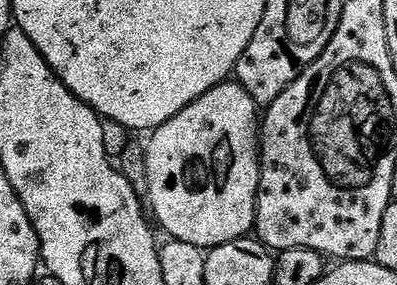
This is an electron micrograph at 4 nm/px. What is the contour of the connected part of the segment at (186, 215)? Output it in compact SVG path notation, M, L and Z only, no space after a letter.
M220 82L211 92L199 96L199 100L183 108L183 112L167 120L167 124L158 126L150 138L153 139L147 142L145 151L149 181L147 206L155 222L157 217L156 225L161 225L172 241L195 244L208 252L219 244L250 237L261 175L259 107L240 82Z

